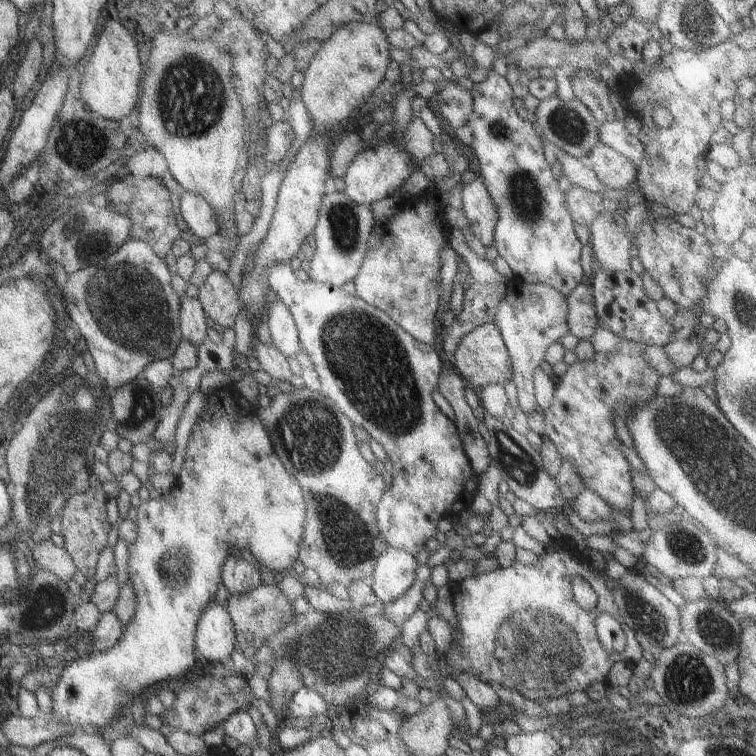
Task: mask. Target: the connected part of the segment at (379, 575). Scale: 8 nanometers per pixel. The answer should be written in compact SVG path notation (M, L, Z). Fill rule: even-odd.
M384 546L384 550L379 553L371 577L371 590L379 603L390 603L398 599L405 590L415 582L414 572L418 567L415 557L407 554L405 550Z

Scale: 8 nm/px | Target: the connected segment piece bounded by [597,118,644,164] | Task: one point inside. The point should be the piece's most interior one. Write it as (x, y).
(612, 133)

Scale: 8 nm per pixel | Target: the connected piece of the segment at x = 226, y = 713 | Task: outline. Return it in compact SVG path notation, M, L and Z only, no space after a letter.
M210 673L203 674L195 680L185 679L181 688L175 692L173 704L158 715L159 720L162 724L167 724L175 730L183 730L183 732L201 736L207 730L223 722L225 718L229 718L233 712L248 710L252 695L245 681L246 678L239 674L214 678Z

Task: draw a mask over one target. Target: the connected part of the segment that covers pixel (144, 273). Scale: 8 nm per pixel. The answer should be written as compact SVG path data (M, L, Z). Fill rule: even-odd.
M127 239L99 264L86 266L67 275L67 280L59 286L65 314L87 344L87 352L93 360L95 373L112 393L123 384L131 382L137 374L142 374L142 369L149 366L150 362L169 359L177 348L181 340L178 328L180 297L171 288L170 278L167 264L149 248L149 244L141 240Z

